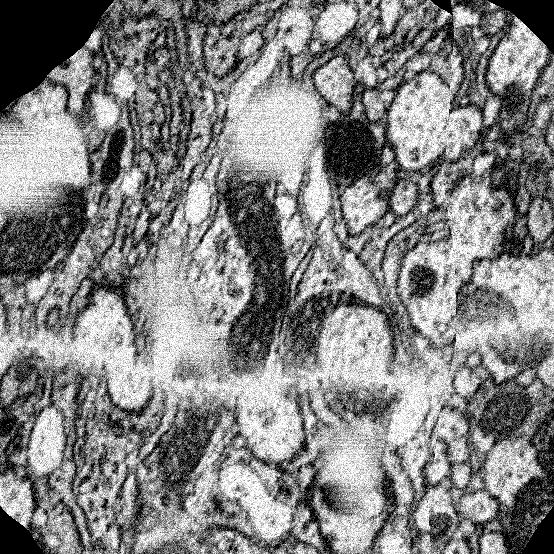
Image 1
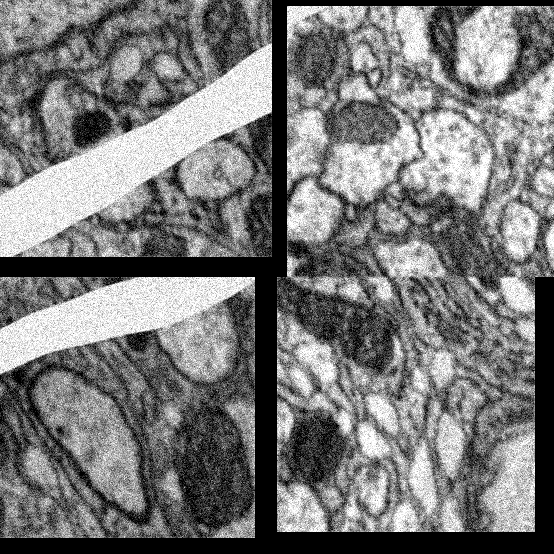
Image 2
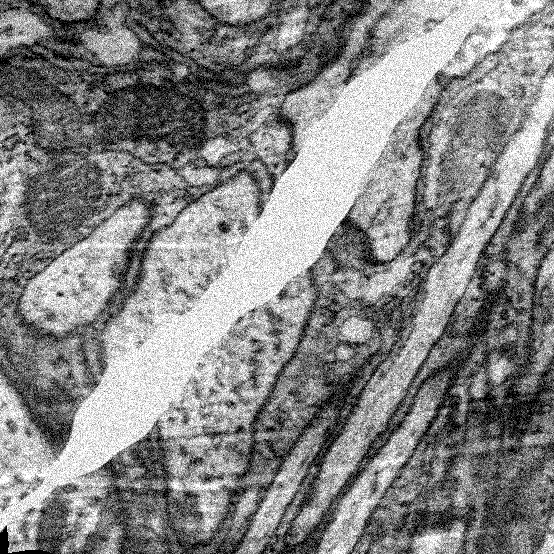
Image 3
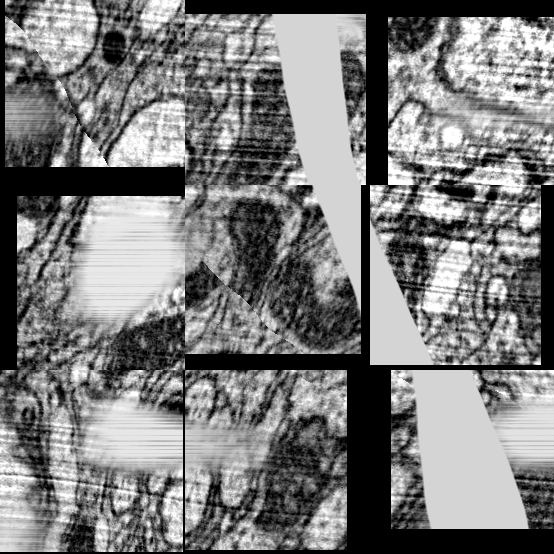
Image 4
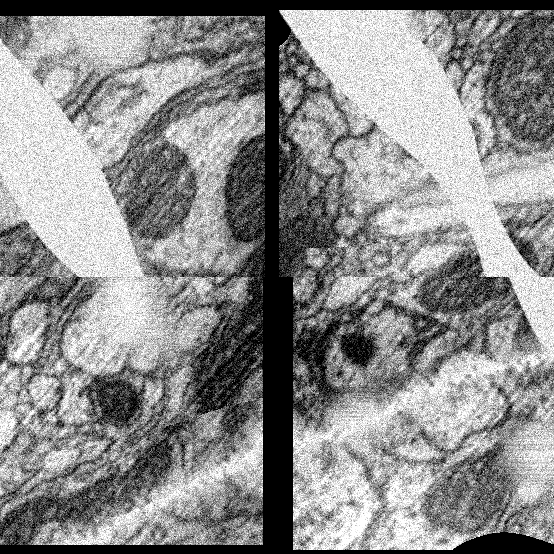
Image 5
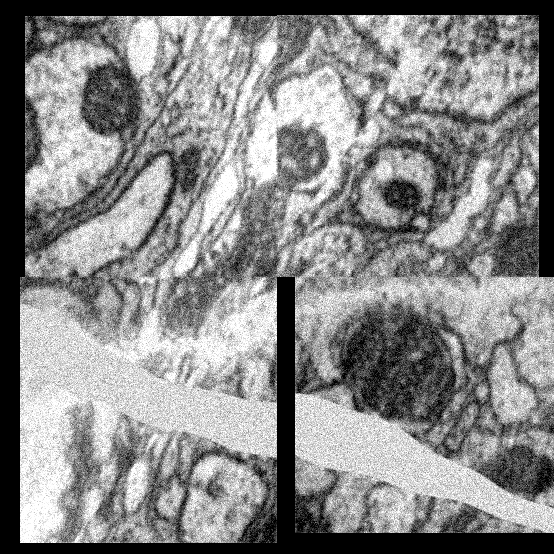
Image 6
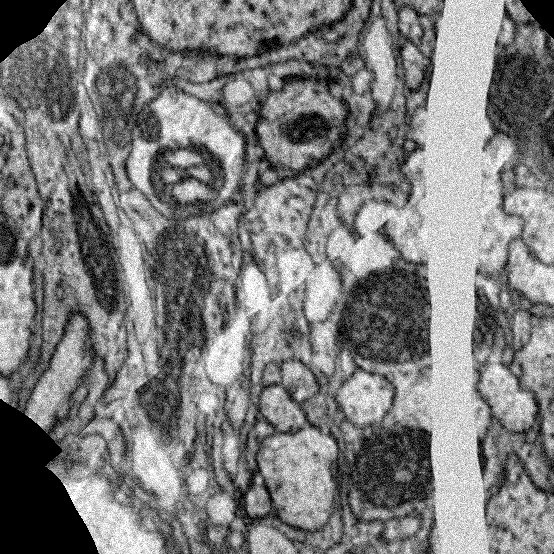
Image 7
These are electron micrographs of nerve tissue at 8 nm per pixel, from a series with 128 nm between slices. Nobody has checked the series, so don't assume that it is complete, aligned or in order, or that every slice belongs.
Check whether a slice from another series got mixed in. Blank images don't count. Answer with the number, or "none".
3

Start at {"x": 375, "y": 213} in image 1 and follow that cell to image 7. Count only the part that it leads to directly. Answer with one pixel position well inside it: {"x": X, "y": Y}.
{"x": 282, "y": 413}

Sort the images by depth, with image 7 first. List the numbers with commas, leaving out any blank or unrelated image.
7, 6, 5, 4, 2, 1

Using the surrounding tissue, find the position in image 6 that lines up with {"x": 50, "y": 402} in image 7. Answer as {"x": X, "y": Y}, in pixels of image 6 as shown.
{"x": 75, "y": 246}

